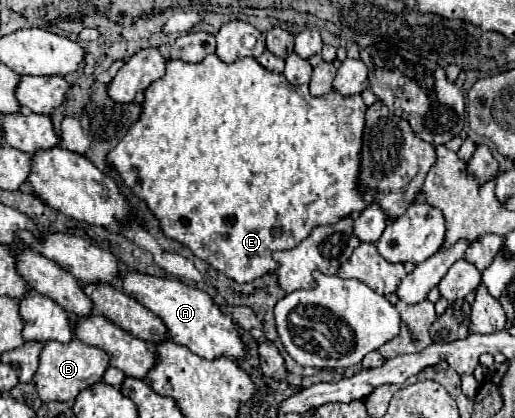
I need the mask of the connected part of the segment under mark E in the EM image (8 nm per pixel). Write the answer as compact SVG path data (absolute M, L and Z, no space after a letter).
M215 53L207 55L199 63L187 63L181 59L169 59L165 65L165 75L153 81L145 89L145 99L141 105L139 119L129 127L127 135L115 145L113 151L107 153L107 161L117 169L123 183L141 199L145 201L147 209L159 221L163 235L183 243L197 255L199 259L207 261L217 271L225 273L229 279L237 283L249 283L265 273L273 273L277 263L273 261L273 251L285 251L297 247L305 237L309 237L311 229L317 225L333 225L351 211L363 211L373 203L373 191L359 195L355 189L357 173L359 173L359 151L361 151L361 135L365 127L365 109L361 95L343 97L337 91L331 91L323 97L311 97L307 85L291 85L283 75L269 73L261 67L253 57L245 57L231 65L225 65Z

